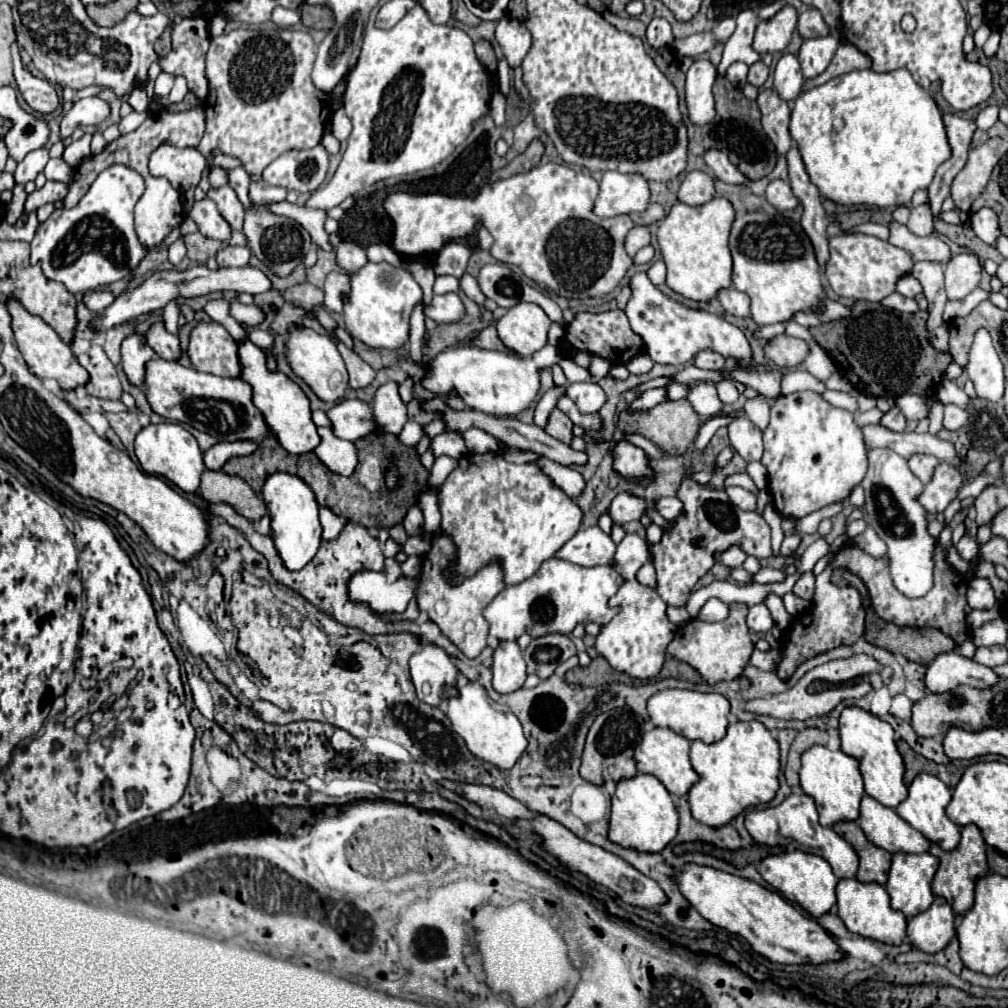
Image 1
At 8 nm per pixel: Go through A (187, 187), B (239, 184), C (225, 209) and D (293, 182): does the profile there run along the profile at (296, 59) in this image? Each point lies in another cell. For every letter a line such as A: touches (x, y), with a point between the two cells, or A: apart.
A: touches (203, 156)
B: touches (246, 172)
C: touches (219, 187)
D: touches (286, 152)

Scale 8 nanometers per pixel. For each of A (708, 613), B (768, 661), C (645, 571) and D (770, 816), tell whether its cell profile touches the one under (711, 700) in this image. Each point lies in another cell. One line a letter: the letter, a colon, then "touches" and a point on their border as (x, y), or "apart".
A: apart
B: apart
C: apart
D: apart

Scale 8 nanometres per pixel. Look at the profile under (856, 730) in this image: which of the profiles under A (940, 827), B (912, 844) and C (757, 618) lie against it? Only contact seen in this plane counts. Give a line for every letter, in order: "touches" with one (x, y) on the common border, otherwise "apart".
A: touches (905, 797)
B: touches (879, 802)
C: apart

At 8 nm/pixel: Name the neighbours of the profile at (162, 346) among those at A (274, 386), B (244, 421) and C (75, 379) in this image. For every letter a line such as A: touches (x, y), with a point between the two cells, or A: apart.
A: apart
B: touches (165, 358)
C: apart

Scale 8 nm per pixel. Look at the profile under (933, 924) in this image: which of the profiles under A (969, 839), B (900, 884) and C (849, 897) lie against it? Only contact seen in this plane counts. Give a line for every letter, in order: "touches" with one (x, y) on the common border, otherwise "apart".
A: touches (947, 902)
B: touches (922, 910)
C: touches (906, 929)

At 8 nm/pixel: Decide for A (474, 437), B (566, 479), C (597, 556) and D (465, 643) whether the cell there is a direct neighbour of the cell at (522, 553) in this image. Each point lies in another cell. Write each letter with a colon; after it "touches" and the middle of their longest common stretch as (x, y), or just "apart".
A: touches (482, 453)
B: touches (553, 483)
C: touches (566, 540)
D: touches (476, 572)

